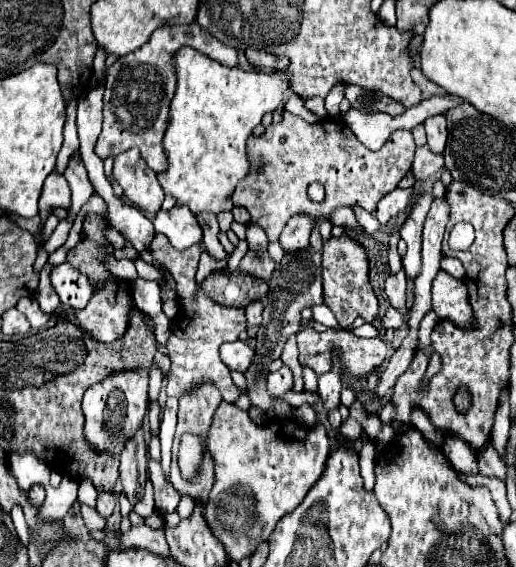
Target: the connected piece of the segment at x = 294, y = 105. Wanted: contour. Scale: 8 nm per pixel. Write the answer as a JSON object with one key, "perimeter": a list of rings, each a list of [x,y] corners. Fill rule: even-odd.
{"perimeter":[[[293,92],[289,94],[289,98],[285,102],[285,110],[303,118],[303,120],[307,120],[307,122],[317,122],[317,116],[305,108],[305,100],[299,94],[293,94]]]}

